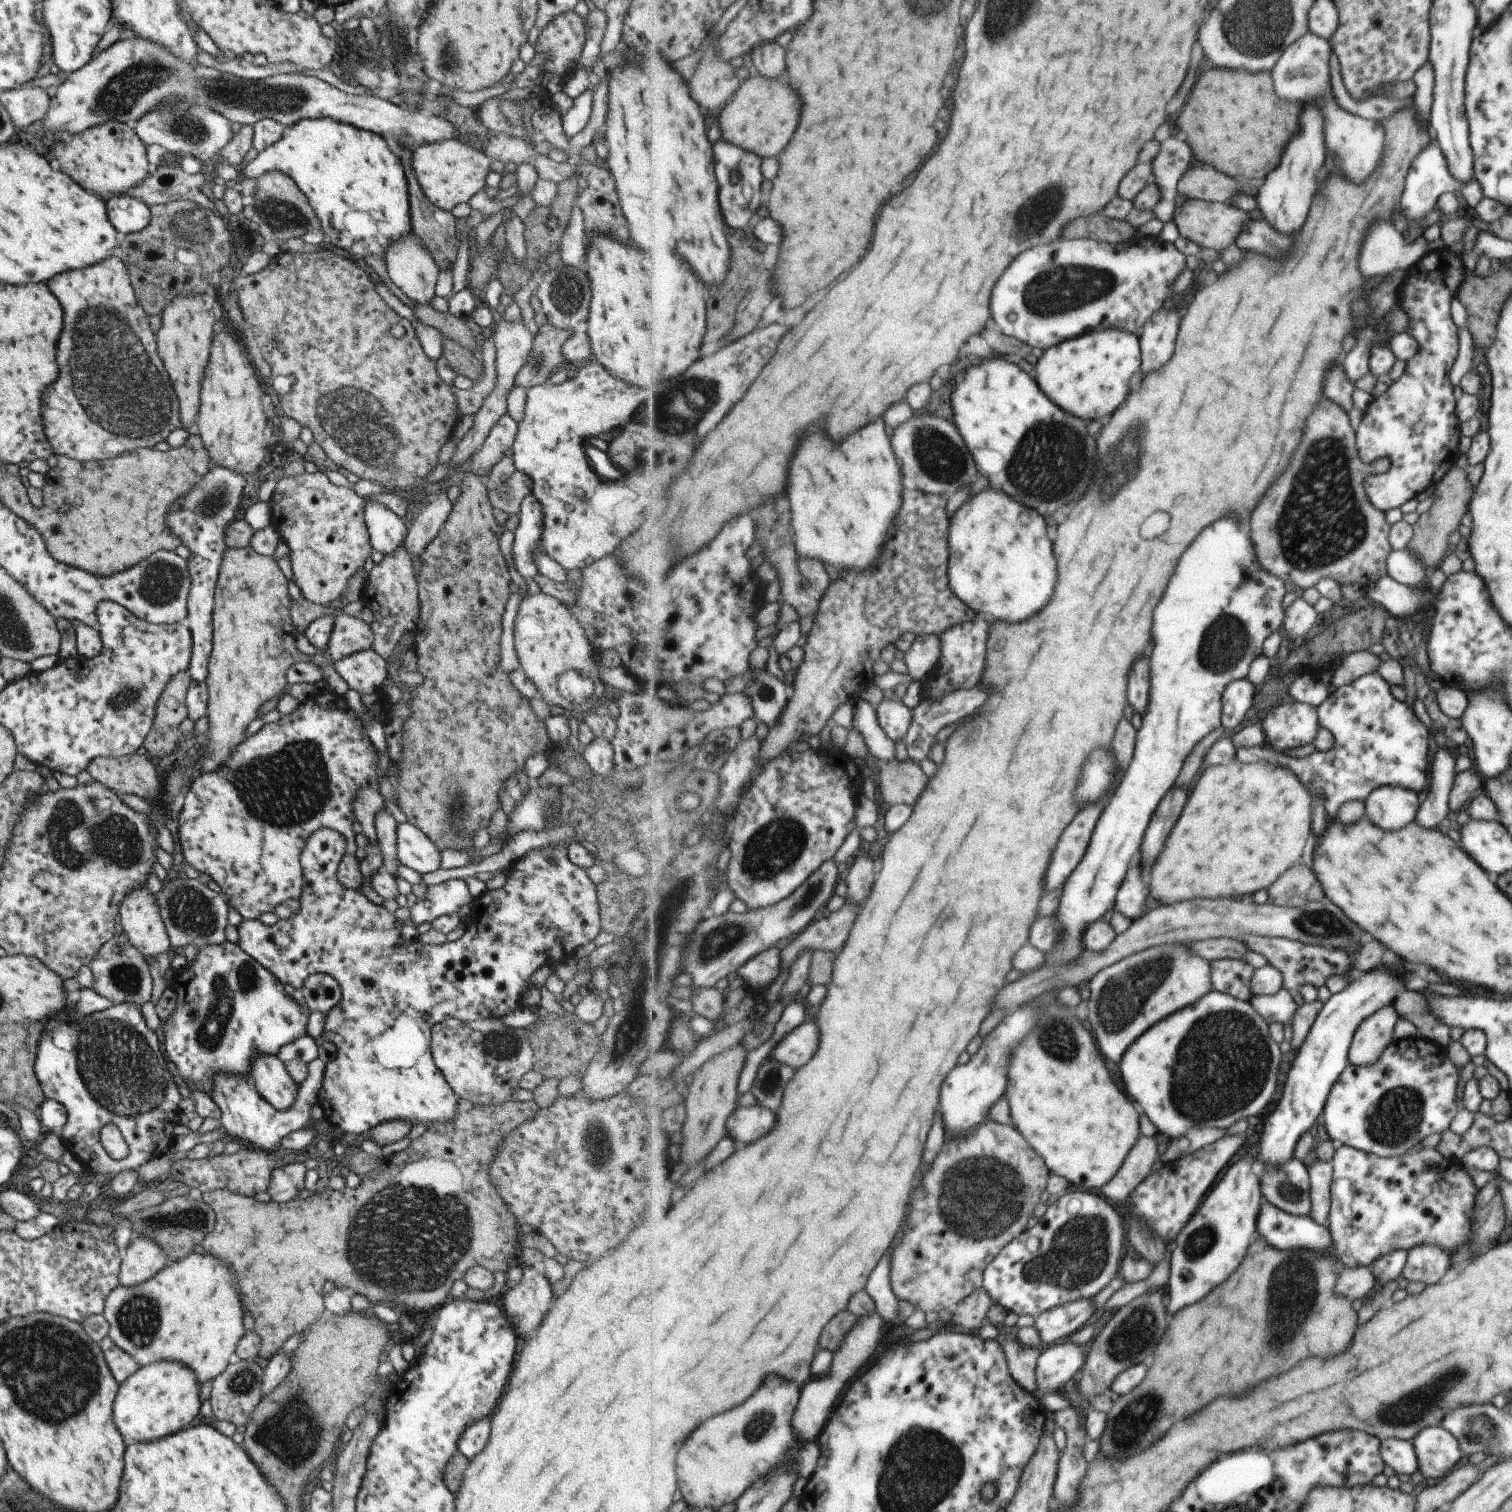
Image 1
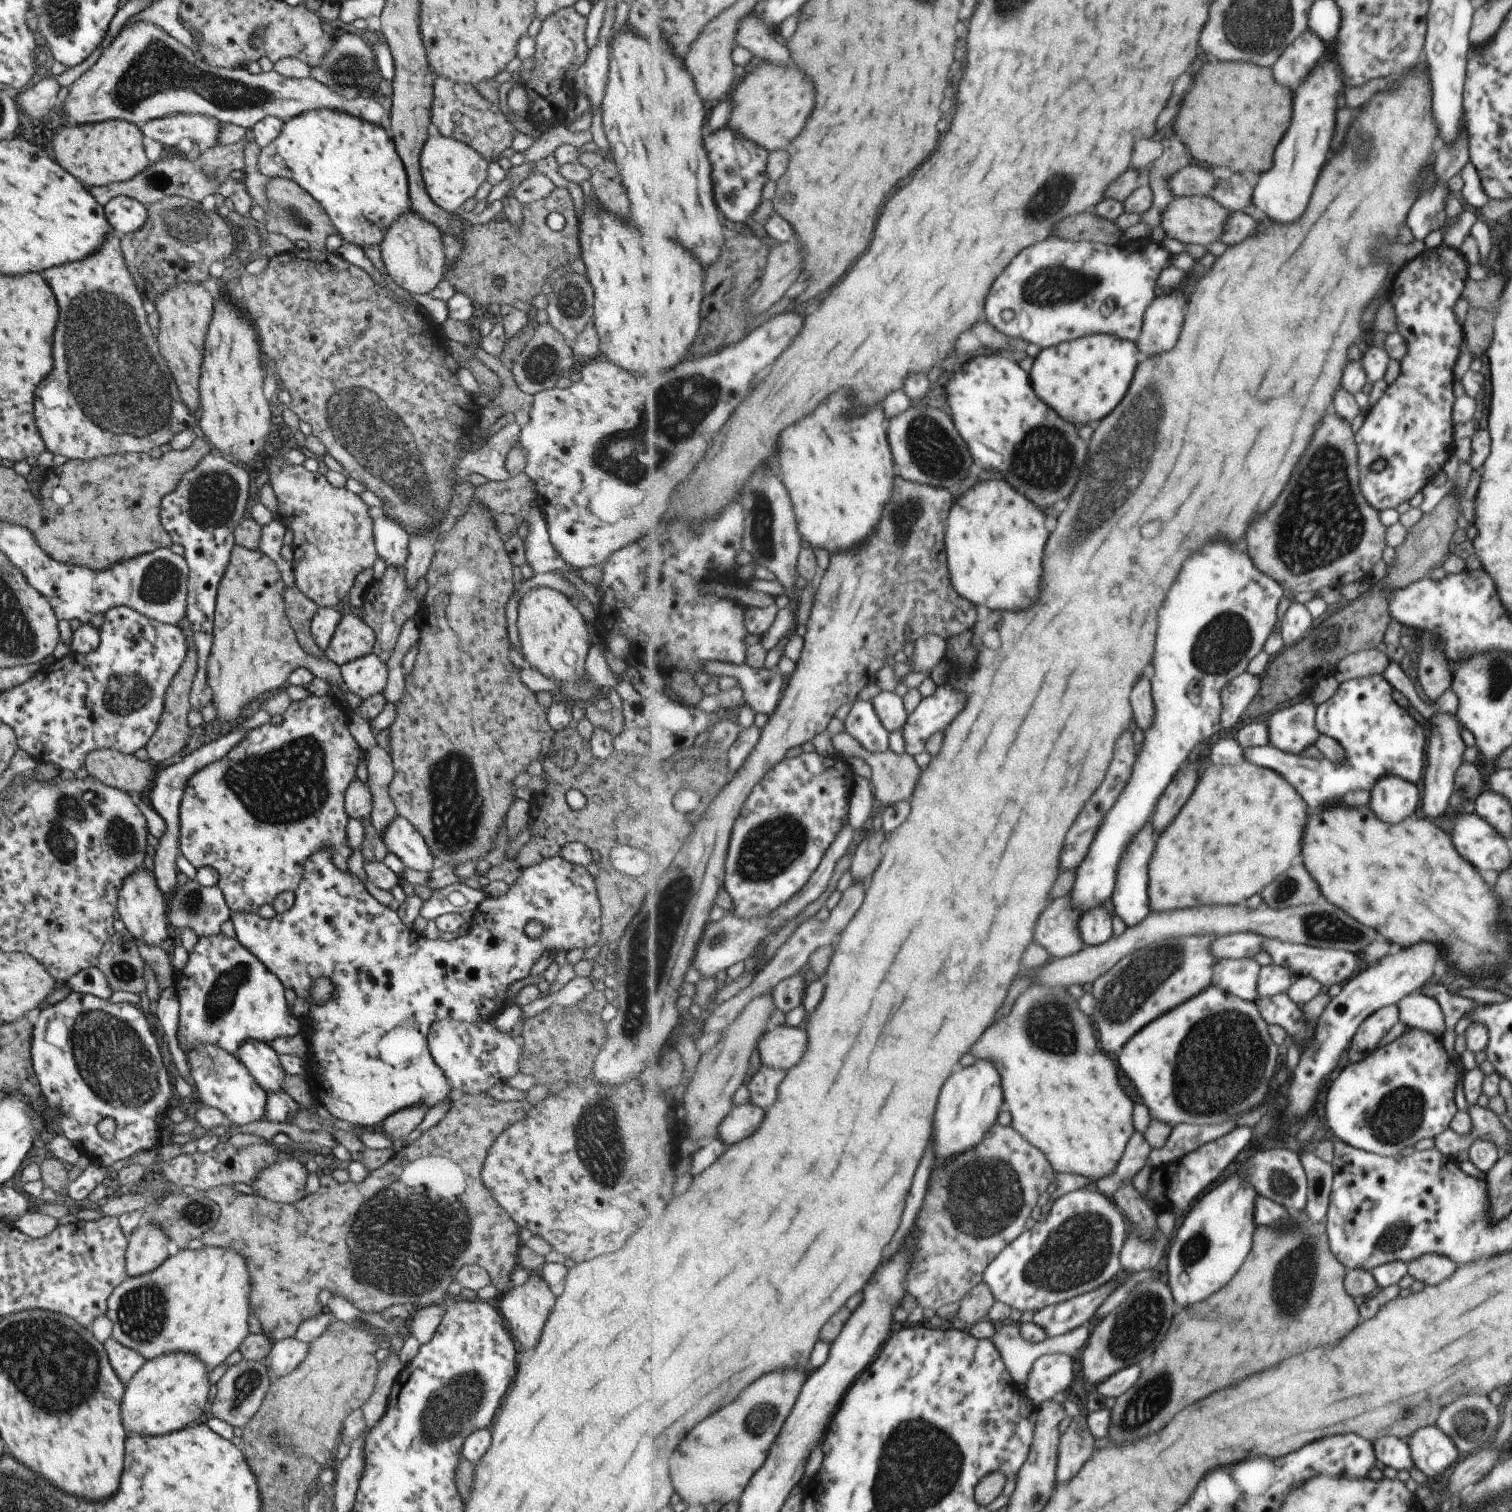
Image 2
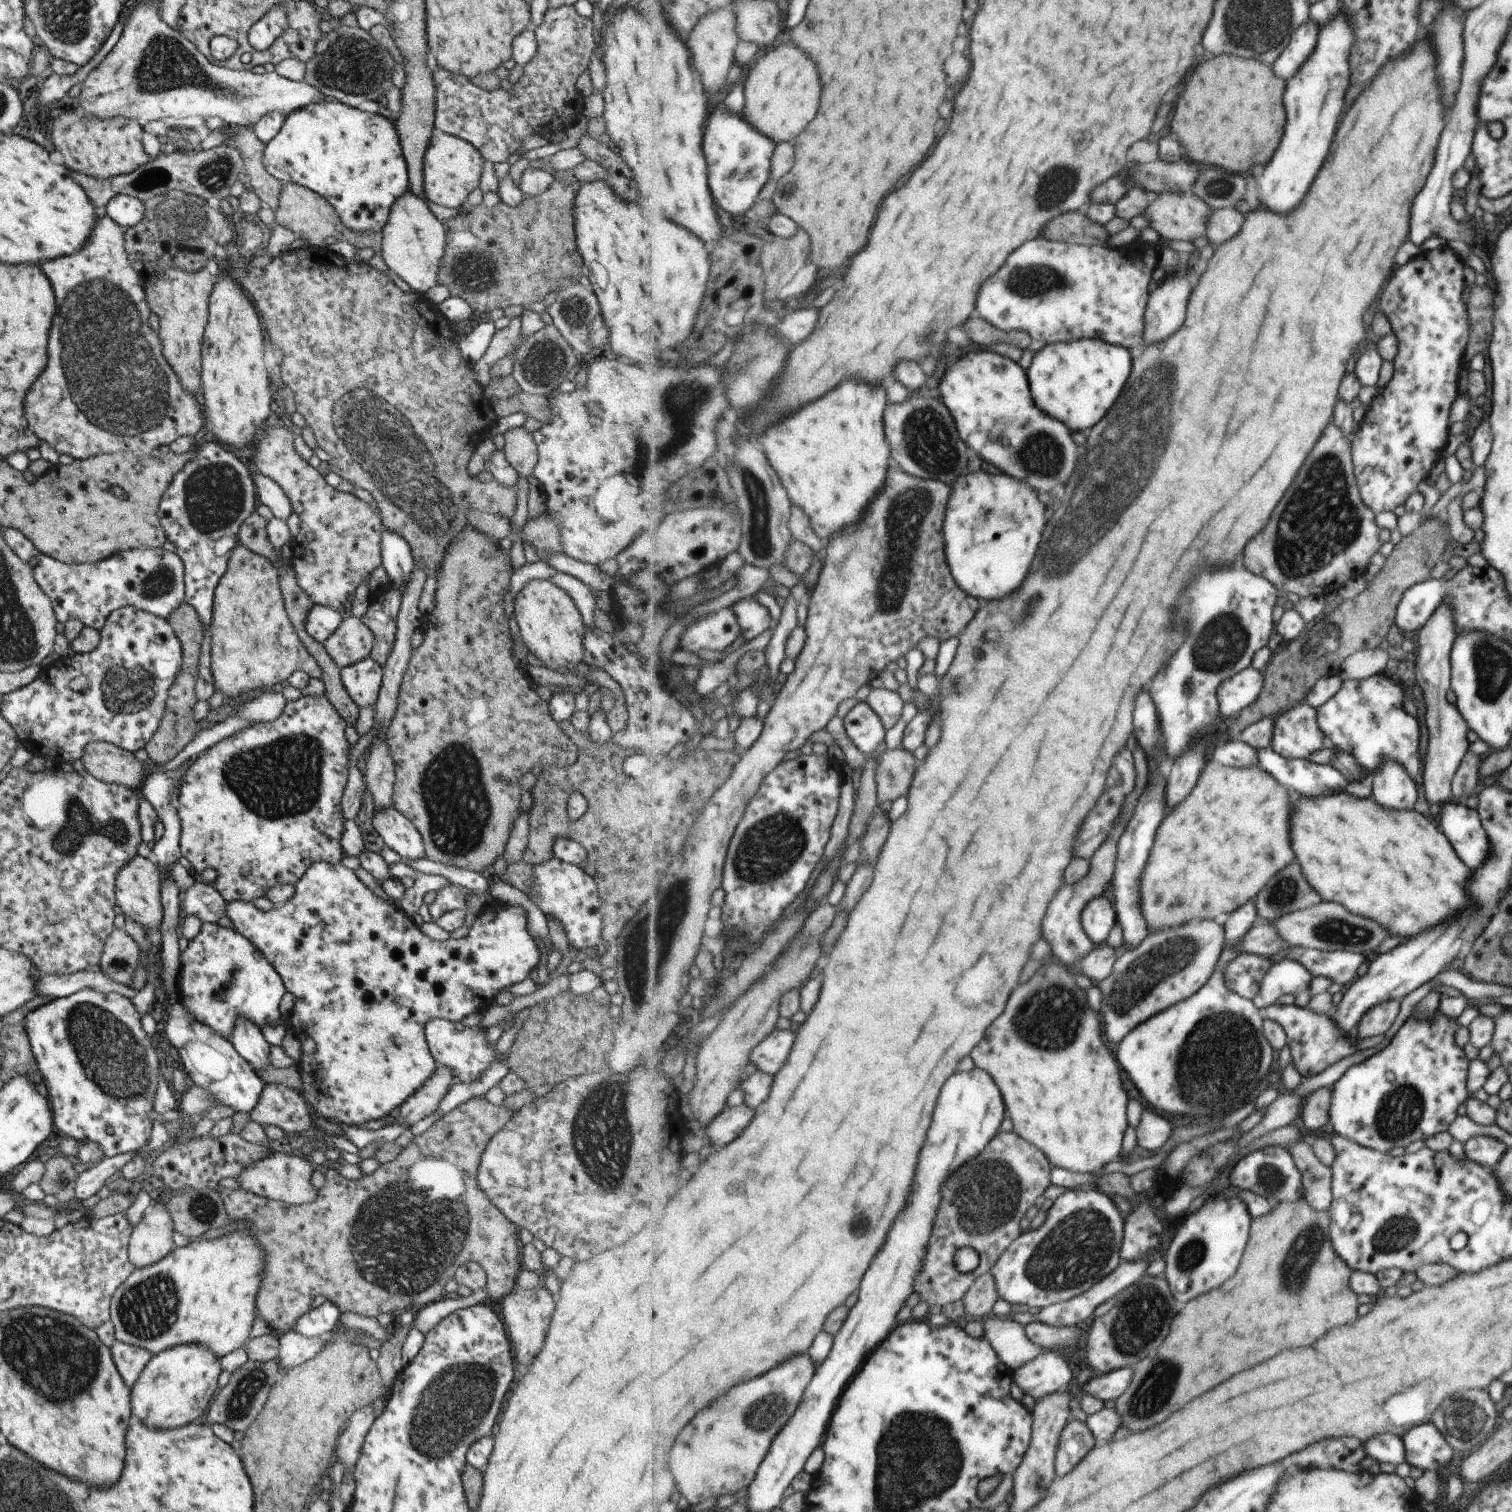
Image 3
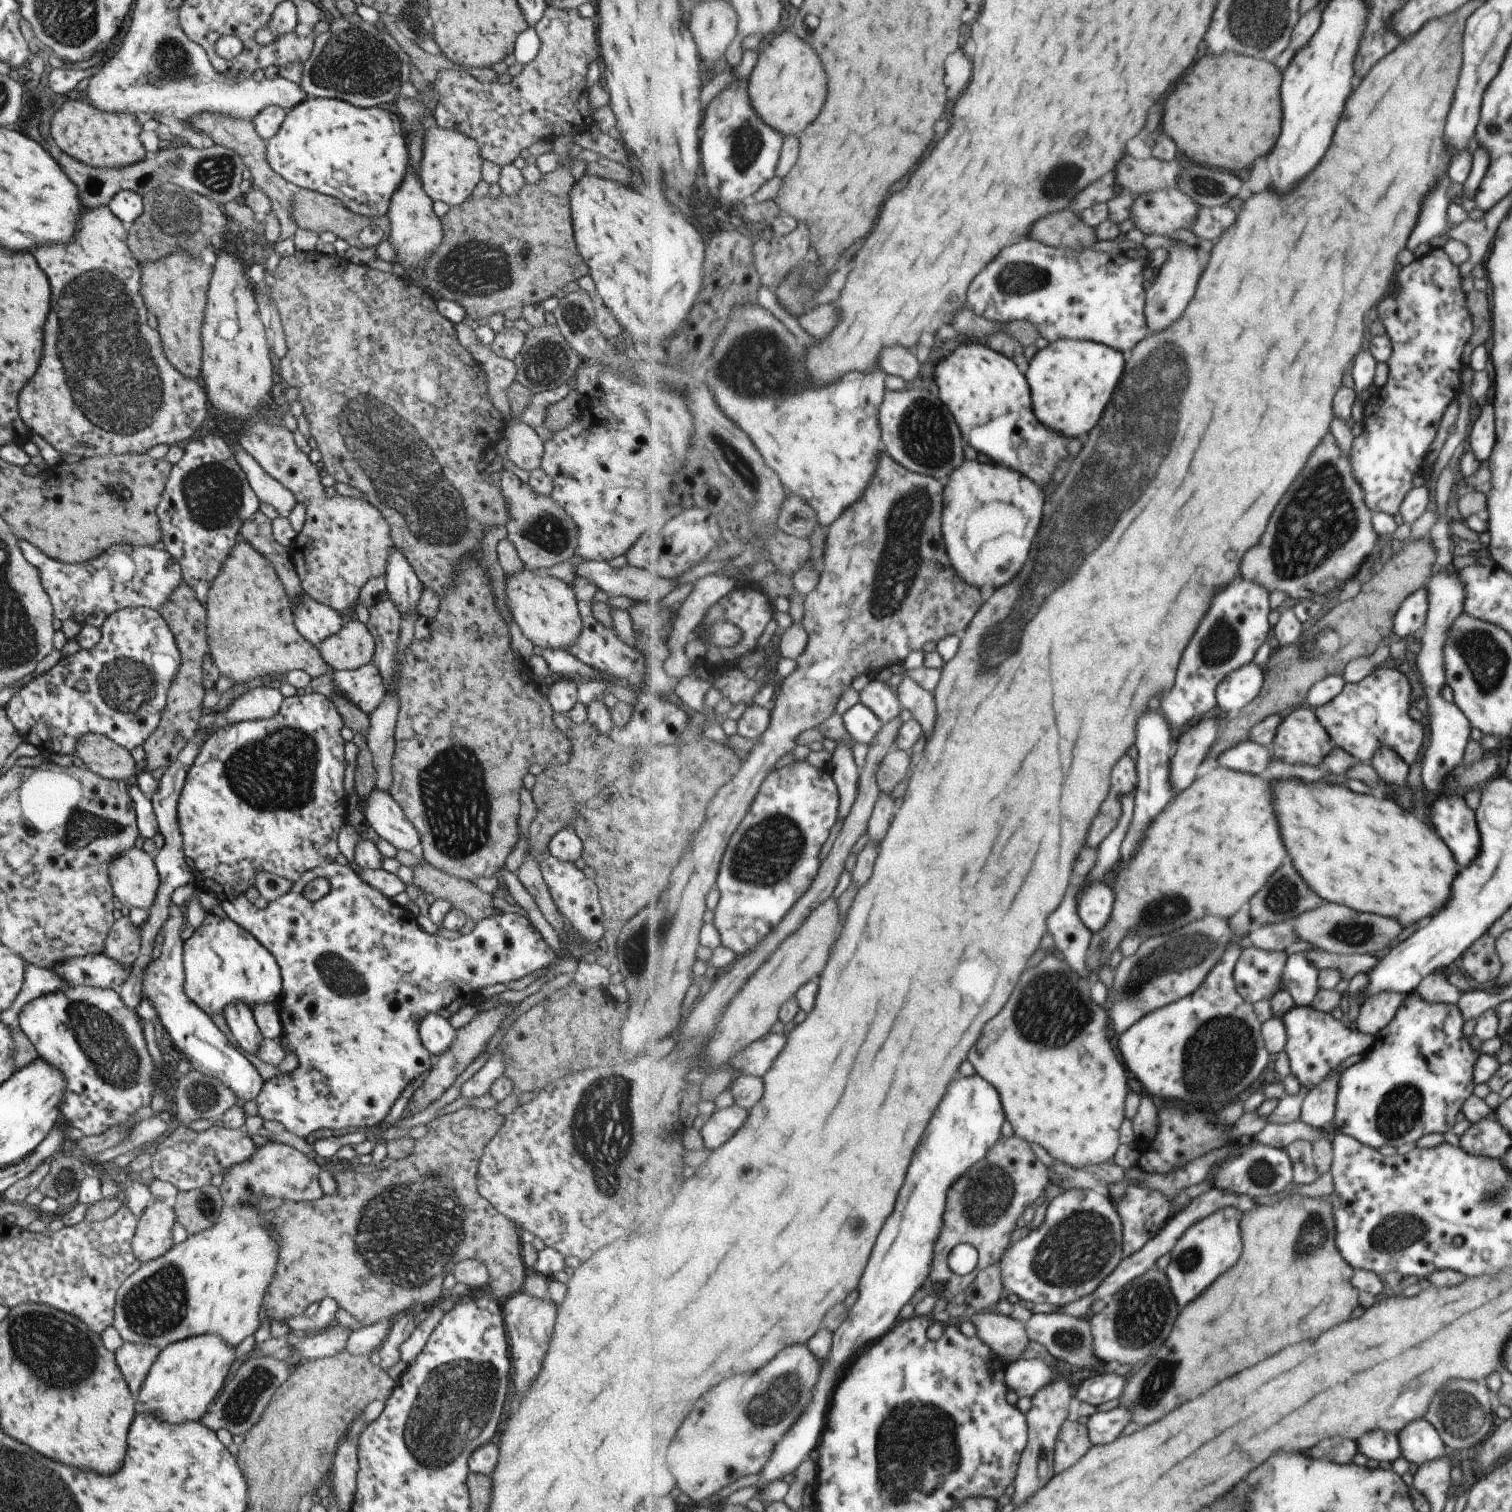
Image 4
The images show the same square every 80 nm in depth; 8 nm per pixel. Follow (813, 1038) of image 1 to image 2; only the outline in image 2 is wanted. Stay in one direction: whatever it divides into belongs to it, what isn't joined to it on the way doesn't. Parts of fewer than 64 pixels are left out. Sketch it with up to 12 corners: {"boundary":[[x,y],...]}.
{"boundary":[[787,1025],[761,1038],[758,1064],[789,1070],[807,1050],[807,1032]]}

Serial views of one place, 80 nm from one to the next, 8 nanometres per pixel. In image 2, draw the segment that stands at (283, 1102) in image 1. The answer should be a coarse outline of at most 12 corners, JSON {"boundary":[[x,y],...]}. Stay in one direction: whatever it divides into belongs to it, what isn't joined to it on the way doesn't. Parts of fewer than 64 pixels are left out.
{"boundary":[[244,1040],[235,1055],[263,1091],[283,1091],[267,1043]]}

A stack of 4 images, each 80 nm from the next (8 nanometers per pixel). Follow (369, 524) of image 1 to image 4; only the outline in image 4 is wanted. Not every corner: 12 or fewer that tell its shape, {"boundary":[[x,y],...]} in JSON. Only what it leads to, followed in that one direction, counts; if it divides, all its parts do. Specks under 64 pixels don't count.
{"boundary":[[394,546],[386,558],[386,598],[418,617],[423,586]]}

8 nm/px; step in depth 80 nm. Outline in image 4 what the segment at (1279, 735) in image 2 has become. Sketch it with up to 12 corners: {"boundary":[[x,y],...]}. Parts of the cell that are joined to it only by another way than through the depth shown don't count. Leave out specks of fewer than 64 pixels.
{"boundary":[[1311,708],[1286,714],[1271,751],[1319,767],[1331,748]]}

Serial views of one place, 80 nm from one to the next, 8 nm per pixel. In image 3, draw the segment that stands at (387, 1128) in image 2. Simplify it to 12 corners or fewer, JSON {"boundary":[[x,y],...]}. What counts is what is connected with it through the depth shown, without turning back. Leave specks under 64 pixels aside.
{"boundary":[[436,1066],[391,1121],[411,1126],[431,1114],[453,1082],[448,1066]]}

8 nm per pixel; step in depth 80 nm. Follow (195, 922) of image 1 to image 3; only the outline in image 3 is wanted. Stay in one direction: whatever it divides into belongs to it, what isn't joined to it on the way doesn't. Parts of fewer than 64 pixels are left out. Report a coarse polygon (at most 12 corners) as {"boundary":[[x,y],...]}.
{"boundary":[[195,882],[181,891],[183,917],[217,923],[226,914],[223,897]]}

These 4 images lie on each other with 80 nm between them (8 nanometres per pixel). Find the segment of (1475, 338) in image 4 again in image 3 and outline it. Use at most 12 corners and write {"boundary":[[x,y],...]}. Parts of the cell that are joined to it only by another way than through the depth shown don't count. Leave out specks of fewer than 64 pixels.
{"boundary":[[1470,286],[1467,316],[1470,341],[1466,363],[1491,338],[1493,292]]}

